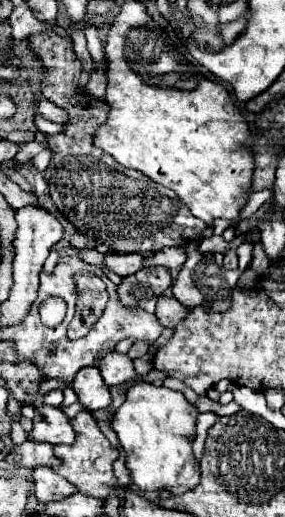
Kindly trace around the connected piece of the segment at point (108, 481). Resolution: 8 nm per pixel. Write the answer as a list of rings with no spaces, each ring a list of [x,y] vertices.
[[[90,413],[78,415],[72,423],[74,423],[74,431],[76,431],[74,445],[56,445],[54,447],[54,455],[62,461],[62,465],[56,467],[56,473],[60,477],[68,479],[80,493],[98,497],[98,499],[106,499],[108,493],[112,491],[112,487],[116,485],[112,465],[118,459],[118,451],[102,435],[102,431],[96,425],[96,419]]]

